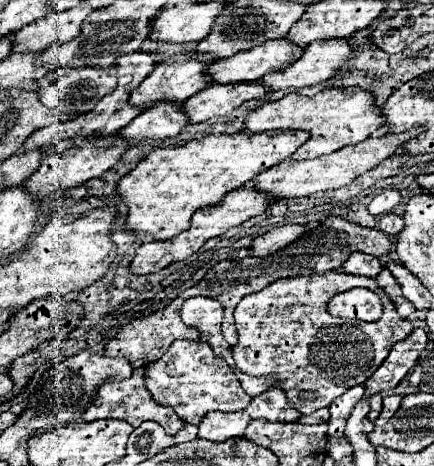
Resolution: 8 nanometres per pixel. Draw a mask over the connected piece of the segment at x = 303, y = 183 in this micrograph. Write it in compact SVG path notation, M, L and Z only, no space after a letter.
M410 130L410 132L402 132L402 134L386 134L382 138L366 138L364 142L344 146L342 150L336 150L328 156L318 156L314 160L298 160L296 162L296 160L286 158L286 162L280 162L278 166L272 166L270 170L264 170L262 174L258 174L258 178L254 178L248 186L252 186L254 190L258 190L270 198L310 196L320 190L340 188L340 186L350 184L354 178L358 178L366 170L378 166L382 160L392 156L400 148L402 142L416 138L416 136L418 136L418 130Z

